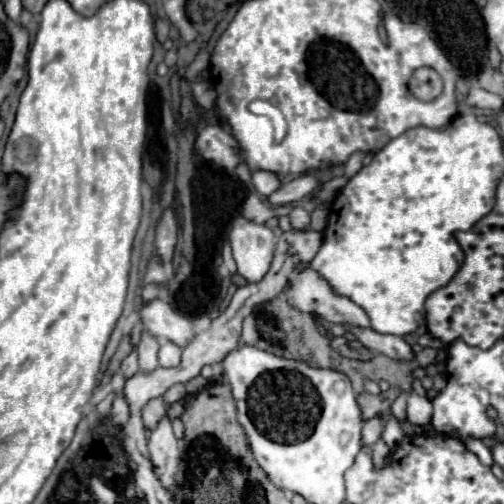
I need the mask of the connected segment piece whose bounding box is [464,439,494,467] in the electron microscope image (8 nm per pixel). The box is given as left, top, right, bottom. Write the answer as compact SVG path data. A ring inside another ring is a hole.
M466 439L464 441L464 445L484 463L484 465L492 465L494 463L494 459L492 459L492 451L484 445L484 441L480 441L480 439Z

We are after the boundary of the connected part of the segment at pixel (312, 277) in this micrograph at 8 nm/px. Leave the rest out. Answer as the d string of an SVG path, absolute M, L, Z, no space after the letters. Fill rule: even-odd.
M310 267L300 271L286 291L290 305L300 311L316 313L330 323L370 327L370 319L362 307L346 297L334 295L330 285Z

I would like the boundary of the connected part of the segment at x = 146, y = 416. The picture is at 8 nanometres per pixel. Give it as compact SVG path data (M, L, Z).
M156 397L152 401L148 401L148 405L142 409L142 419L144 419L144 425L154 429L156 423L164 417L164 413L168 411L168 403L164 401L164 397Z

